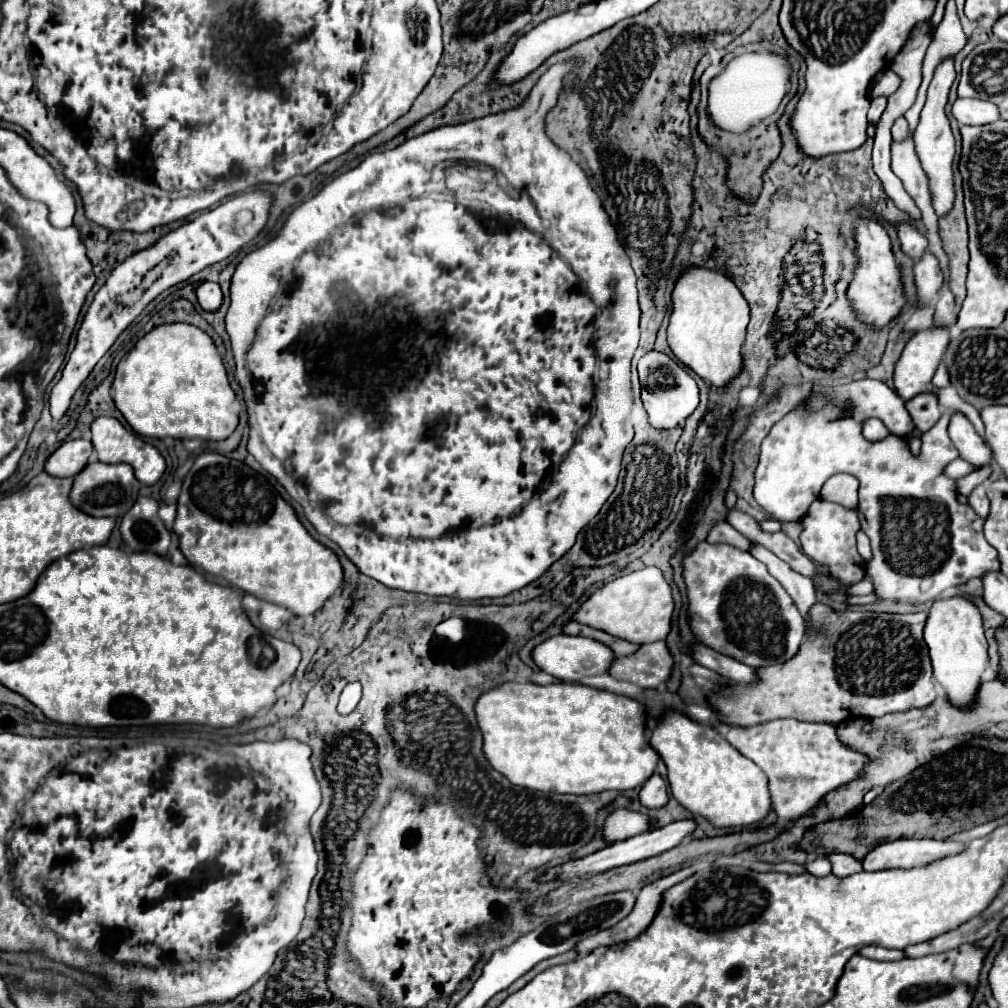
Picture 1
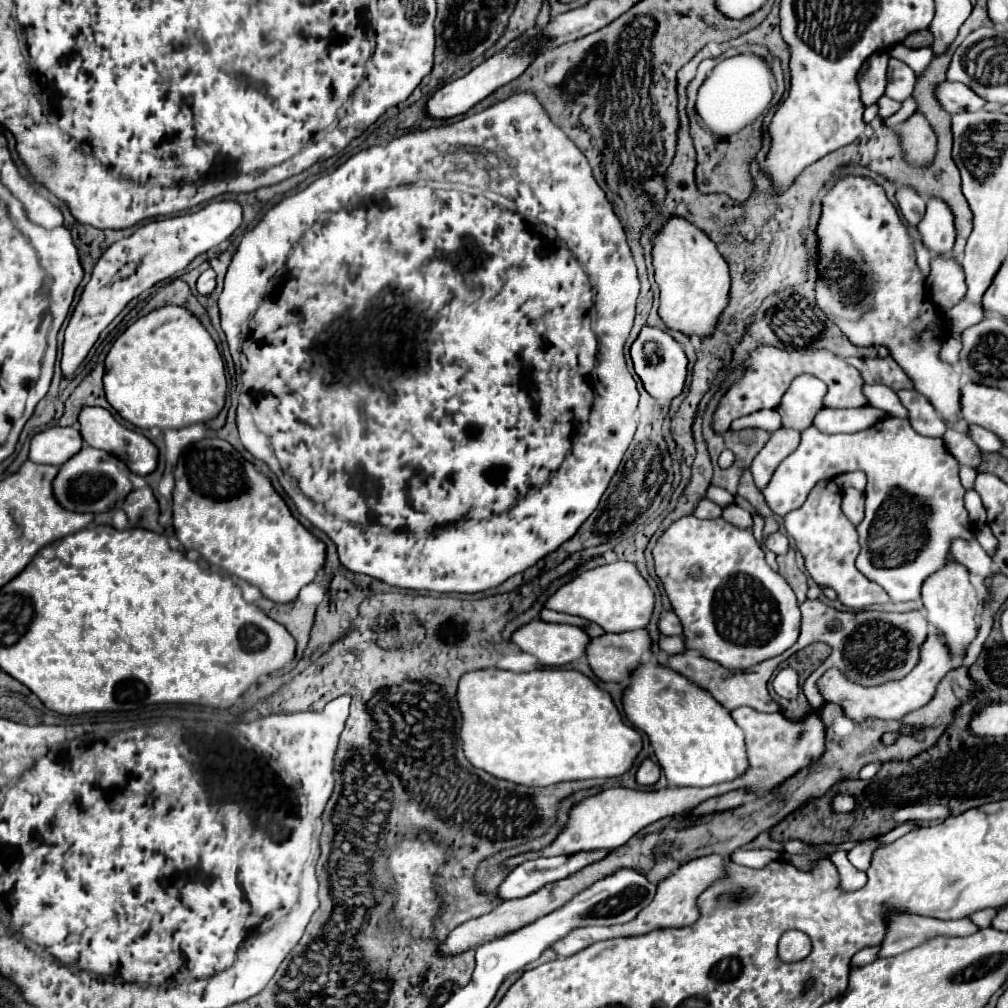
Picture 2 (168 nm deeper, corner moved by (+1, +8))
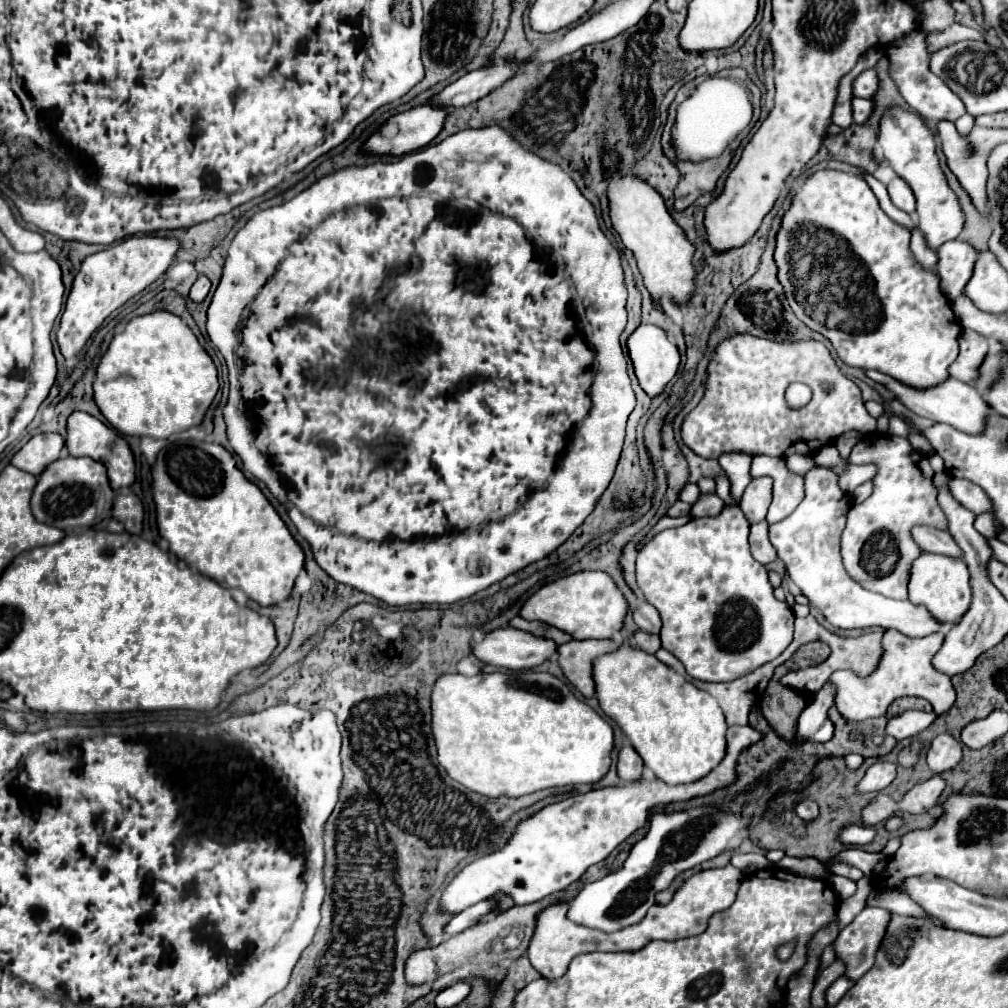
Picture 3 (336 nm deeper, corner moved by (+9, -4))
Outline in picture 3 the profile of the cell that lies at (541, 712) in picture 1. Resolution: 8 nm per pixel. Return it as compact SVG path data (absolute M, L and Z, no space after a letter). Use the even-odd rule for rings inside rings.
M496 671L496 673L478 673L472 677L466 675L458 675L458 673L446 673L440 675L432 687L432 735L436 741L436 749L438 749L438 763L446 769L446 773L462 783L464 787L468 787L470 791L476 791L480 795L488 795L488 797L520 797L520 795L528 795L540 789L548 789L548 787L564 787L564 785L574 785L574 783L596 783L600 781L610 767L610 751L614 745L614 735L612 735L612 727L586 703L582 703L580 699L574 697L572 691L568 691L568 685L550 675L550 673L540 673L540 671Z

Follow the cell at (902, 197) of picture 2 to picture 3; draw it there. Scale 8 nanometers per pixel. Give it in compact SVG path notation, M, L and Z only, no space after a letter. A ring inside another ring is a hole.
M894 177L894 179L888 183L888 193L890 193L892 203L894 203L898 209L902 209L902 211L906 211L906 213L910 213L910 215L916 211L916 199L914 199L914 195L912 195L910 185L908 185L904 179Z

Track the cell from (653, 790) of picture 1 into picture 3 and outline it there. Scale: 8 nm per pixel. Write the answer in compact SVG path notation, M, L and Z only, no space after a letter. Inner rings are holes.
M624 743L622 749L618 751L618 777L622 783L634 783L642 779L644 775L644 763L642 757L634 751L630 743Z

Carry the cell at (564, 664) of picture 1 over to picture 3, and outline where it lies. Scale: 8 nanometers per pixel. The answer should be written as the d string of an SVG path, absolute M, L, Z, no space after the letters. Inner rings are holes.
M500 627L488 631L482 641L472 643L472 653L488 665L522 671L544 663L556 653L556 645L514 627Z

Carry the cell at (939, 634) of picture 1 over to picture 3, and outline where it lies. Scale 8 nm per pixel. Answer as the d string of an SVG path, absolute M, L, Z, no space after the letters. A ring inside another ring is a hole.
M922 551L918 559L914 559L910 569L910 585L908 585L910 601L926 605L930 613L946 625L956 623L970 605L972 587L970 587L970 573L964 559L950 559L946 555L934 555Z

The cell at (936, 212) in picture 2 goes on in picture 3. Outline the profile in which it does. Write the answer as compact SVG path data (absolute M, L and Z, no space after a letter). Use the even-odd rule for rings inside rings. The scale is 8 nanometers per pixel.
M898 105L890 107L880 119L878 147L882 149L884 159L892 165L892 169L912 187L916 197L918 227L924 233L926 243L942 245L948 239L956 239L964 227L964 211L940 167L936 155L936 137L924 119Z

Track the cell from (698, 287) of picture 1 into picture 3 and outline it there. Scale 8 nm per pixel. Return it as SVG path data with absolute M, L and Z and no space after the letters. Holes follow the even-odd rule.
M604 147L602 151L602 167L606 167L606 197L610 207L610 221L614 231L622 237L624 245L634 251L638 269L644 277L644 285L652 293L654 301L658 303L660 295L666 293L674 303L686 303L686 299L694 291L694 265L692 255L694 247L688 243L684 231L674 223L670 217L662 195L654 191L644 179L632 173L620 171L622 159L616 149Z

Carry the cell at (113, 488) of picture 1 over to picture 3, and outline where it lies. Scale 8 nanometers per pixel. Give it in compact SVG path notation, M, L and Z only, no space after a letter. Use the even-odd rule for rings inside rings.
M64 457L56 463L50 463L46 471L36 481L32 493L32 513L40 523L58 527L64 533L70 533L78 527L92 527L100 523L112 509L114 491L110 489L106 467L90 457Z

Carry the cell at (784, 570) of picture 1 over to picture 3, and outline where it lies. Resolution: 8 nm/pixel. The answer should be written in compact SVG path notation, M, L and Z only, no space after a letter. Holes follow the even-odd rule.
M702 493L702 499L690 507L692 517L714 517L722 511L724 501L714 493Z

